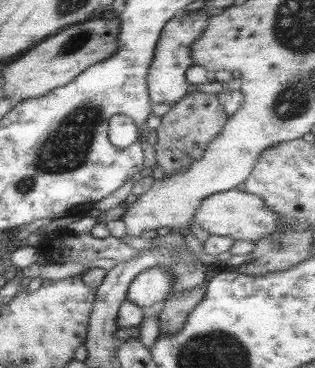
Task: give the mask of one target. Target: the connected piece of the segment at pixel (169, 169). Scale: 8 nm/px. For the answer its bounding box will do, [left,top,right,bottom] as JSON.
[154,90,228,175]

